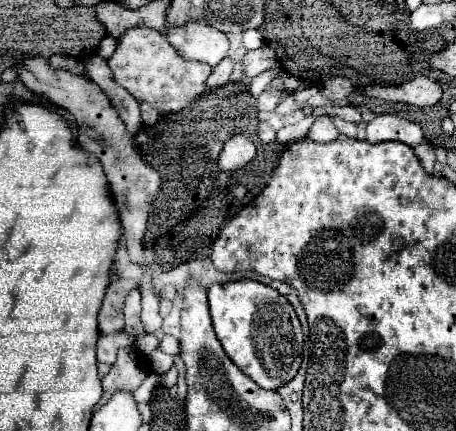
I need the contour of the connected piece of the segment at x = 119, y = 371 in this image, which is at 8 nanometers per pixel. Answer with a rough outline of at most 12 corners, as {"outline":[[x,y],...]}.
{"outline":[[130,347],[102,379],[102,407],[118,389],[138,389],[150,374]]}

